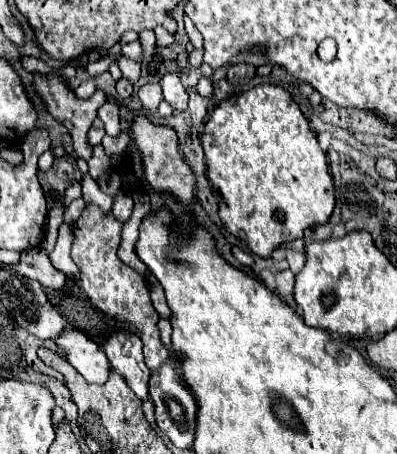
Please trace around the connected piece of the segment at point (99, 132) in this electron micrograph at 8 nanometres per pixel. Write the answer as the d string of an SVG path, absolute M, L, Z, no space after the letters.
M100 119L94 121L94 125L90 127L90 133L88 133L88 141L92 145L100 145L102 143L102 137L104 137L104 125Z

